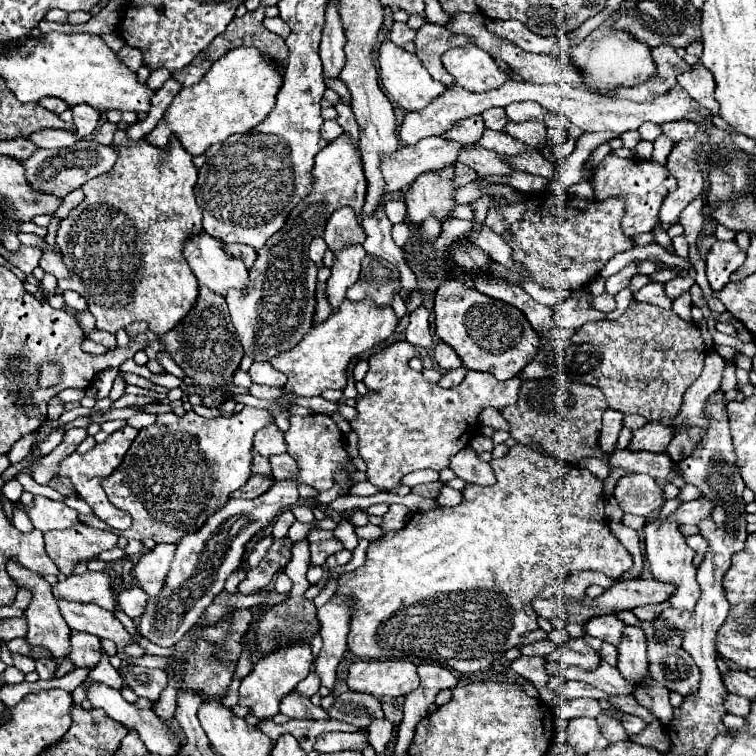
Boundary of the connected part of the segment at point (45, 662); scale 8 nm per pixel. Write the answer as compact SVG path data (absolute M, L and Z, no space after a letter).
M40 659L36 661L36 672L41 680L50 680L55 677L57 664L51 659Z

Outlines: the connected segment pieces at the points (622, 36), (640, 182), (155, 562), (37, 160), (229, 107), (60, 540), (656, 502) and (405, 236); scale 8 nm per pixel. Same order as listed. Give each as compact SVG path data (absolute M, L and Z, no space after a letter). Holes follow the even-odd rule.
M617 12L609 14L609 18L595 28L579 46L571 48L567 60L581 72L581 82L597 94L609 94L619 86L637 86L655 76L655 62L651 56L651 48L639 40L635 40L629 32L615 28L613 22ZM595 36L595 38L591 38Z
M613 154L605 156L597 166L589 170L589 182L593 184L595 200L605 200L613 196L621 196L625 200L625 214L621 220L625 236L651 232L653 226L659 224L657 214L667 192L675 190L675 178L667 172L665 166L655 164L653 160L623 160Z
M157 544L153 550L145 552L133 568L133 578L147 596L157 596L159 588L163 588L175 548L177 546L171 544Z
M81 138L69 148L61 150L35 150L23 164L25 164L25 178L35 192L53 194L55 198L65 198L71 190L81 188L91 178L97 178L115 164L117 154L111 146L103 146L93 138Z
M235 48L219 58L203 80L195 86L183 88L155 130L147 134L151 144L163 148L175 134L191 156L203 154L209 146L227 140L231 134L243 134L261 124L275 104L277 90L283 84L285 68L263 56L257 48Z
M73 526L69 530L51 530L44 533L45 548L49 558L59 570L69 576L73 566L81 560L91 560L103 550L111 550L117 544L117 536L111 532L95 530L89 526Z
M647 474L621 478L615 488L615 498L625 514L651 516L663 506L663 488Z
M399 222L393 226L393 240L397 246L403 246L409 240L409 226L405 222Z

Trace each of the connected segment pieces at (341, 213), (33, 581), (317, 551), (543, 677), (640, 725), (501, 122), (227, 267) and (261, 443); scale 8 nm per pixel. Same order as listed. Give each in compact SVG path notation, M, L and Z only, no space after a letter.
M339 208L331 214L327 226L325 226L325 232L323 232L323 238L329 246L329 250L339 250L339 248L345 248L347 244L359 244L359 242L365 242L367 234L357 218L357 214L353 212L353 208Z
M11 558L11 562L7 564L7 572L11 572L11 578L19 584L19 586L27 586L33 590L33 600L29 602L29 608L27 608L27 620L29 620L29 632L27 632L27 642L31 646L45 646L49 648L49 652L55 656L55 658L63 658L71 652L71 644L69 644L69 634L71 634L71 628L67 628L67 622L63 620L61 612L59 612L59 606L57 606L57 600L51 596L51 586L45 582L43 576L35 574L35 572L29 572L27 568L23 568L15 558Z
M339 540L315 542L315 544L309 546L309 550L311 550L311 562L309 562L309 564L313 564L313 566L323 566L325 560L327 560L327 556L339 552L341 548L343 548L343 544L341 544Z
M521 656L517 658L511 668L523 676L525 680L529 680L531 684L535 684L535 688L539 690L539 694L545 694L541 696L543 700L551 702L551 690L545 686L547 684L547 672L545 672L545 658L529 658L529 656Z
M623 714L621 724L627 730L627 734L639 734L645 728L645 722L639 716L633 716L633 714Z
M489 108L487 112L481 114L483 120L485 120L485 126L491 128L491 130L503 130L505 124L507 124L507 114L503 108Z
M205 232L193 234L185 242L183 256L199 284L205 284L221 296L225 296L229 288L243 288L243 284L247 284L249 272L243 260L225 252L223 240L217 240Z
M267 424L265 428L261 428L255 434L255 442L253 446L257 448L257 452L265 458L273 456L273 454L283 454L285 452L285 440L283 440L283 432L275 426L275 424Z

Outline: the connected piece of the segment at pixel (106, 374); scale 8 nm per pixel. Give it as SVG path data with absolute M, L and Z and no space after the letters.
M103 370L103 372L99 372L99 376L97 376L95 382L93 382L93 386L97 388L95 400L101 400L101 398L107 398L107 396L109 396L117 372L119 372L119 370Z

